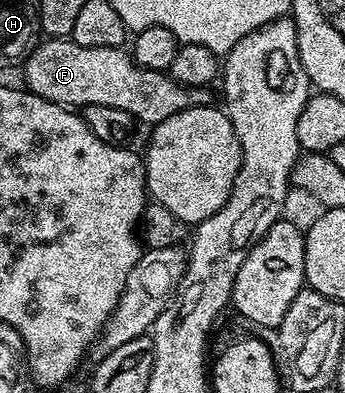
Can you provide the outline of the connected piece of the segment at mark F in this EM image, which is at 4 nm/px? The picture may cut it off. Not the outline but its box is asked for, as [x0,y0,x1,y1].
[25,37,211,125]

